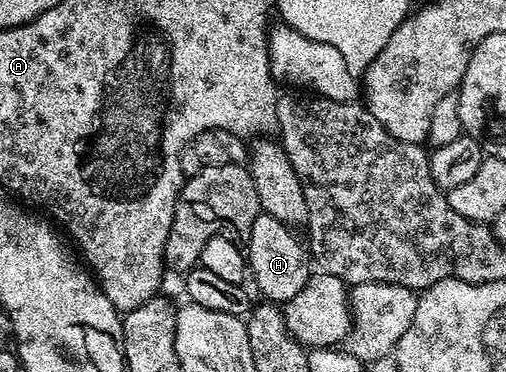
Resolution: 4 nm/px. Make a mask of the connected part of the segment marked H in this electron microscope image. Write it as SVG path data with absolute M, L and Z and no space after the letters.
M260 212L259 217L253 219L253 227L245 239L246 268L250 280L255 280L256 287L271 303L293 299L293 295L305 287L313 272L308 246L302 240L299 242L291 233L294 233L292 226L281 223L273 215Z

